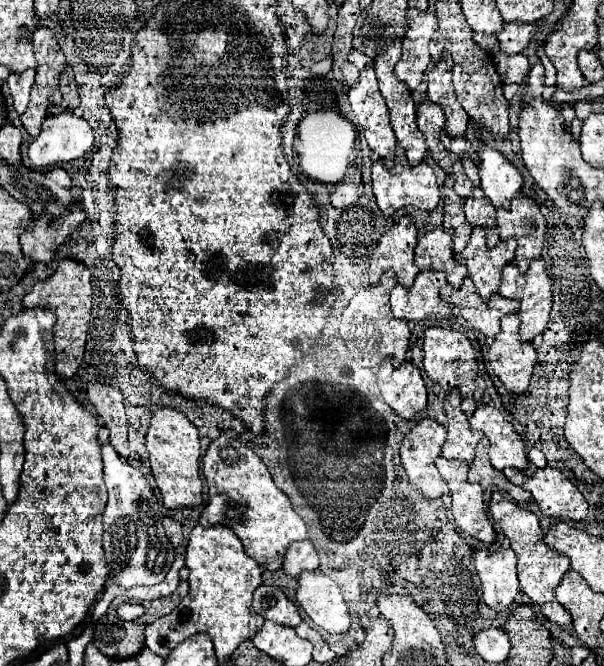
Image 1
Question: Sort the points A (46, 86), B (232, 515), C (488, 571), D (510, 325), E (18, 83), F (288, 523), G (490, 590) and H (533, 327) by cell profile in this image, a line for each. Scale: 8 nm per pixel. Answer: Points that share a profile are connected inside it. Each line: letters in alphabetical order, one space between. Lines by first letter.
A
B F
C G
D
E
H

